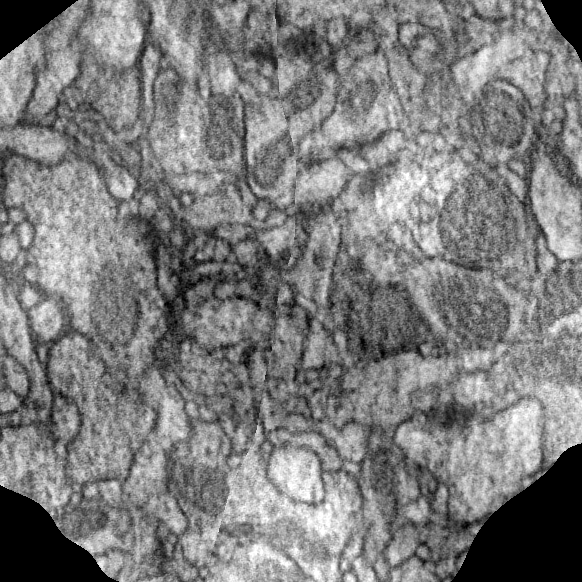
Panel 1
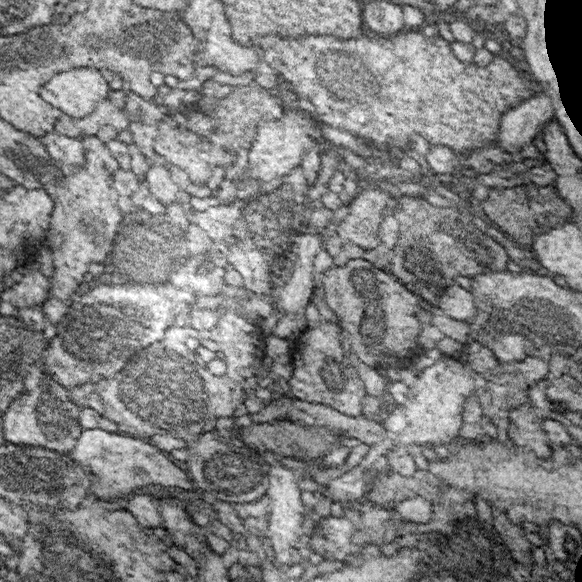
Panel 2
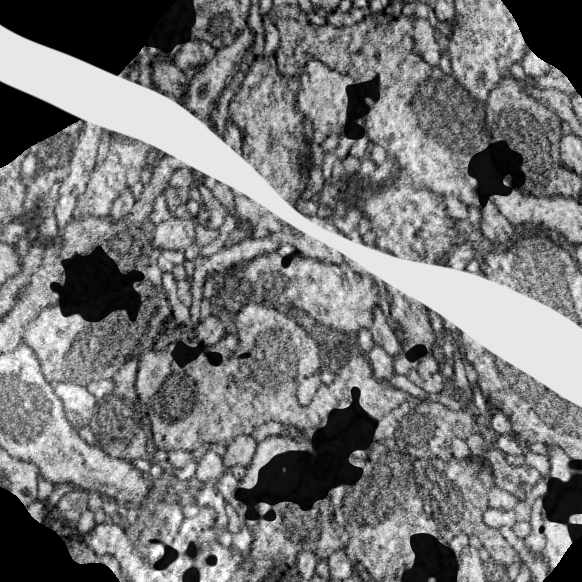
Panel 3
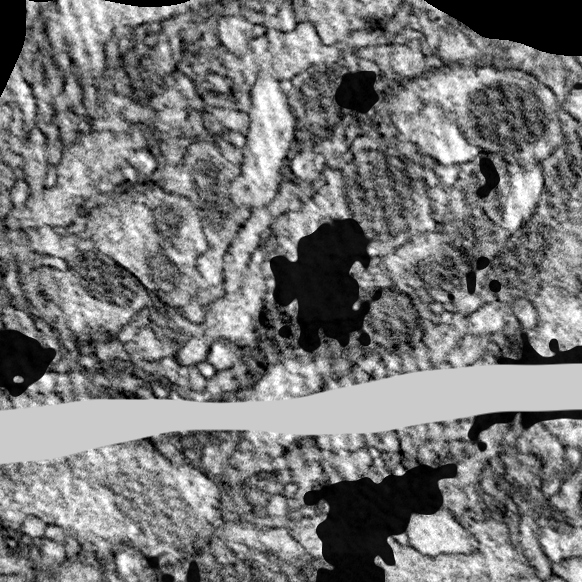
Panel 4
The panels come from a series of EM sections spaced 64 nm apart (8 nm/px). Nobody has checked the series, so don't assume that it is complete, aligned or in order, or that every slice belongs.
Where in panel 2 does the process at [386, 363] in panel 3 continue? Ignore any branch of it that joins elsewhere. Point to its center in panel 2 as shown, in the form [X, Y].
[322, 217]

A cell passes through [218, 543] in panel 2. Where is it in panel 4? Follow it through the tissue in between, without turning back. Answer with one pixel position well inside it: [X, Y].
[391, 59]

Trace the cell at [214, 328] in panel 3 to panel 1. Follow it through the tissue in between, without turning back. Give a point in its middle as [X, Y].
[377, 261]

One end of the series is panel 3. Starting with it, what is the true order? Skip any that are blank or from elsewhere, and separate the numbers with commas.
3, 4, 1, 2

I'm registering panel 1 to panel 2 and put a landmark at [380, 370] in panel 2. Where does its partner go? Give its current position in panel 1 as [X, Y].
[330, 63]

